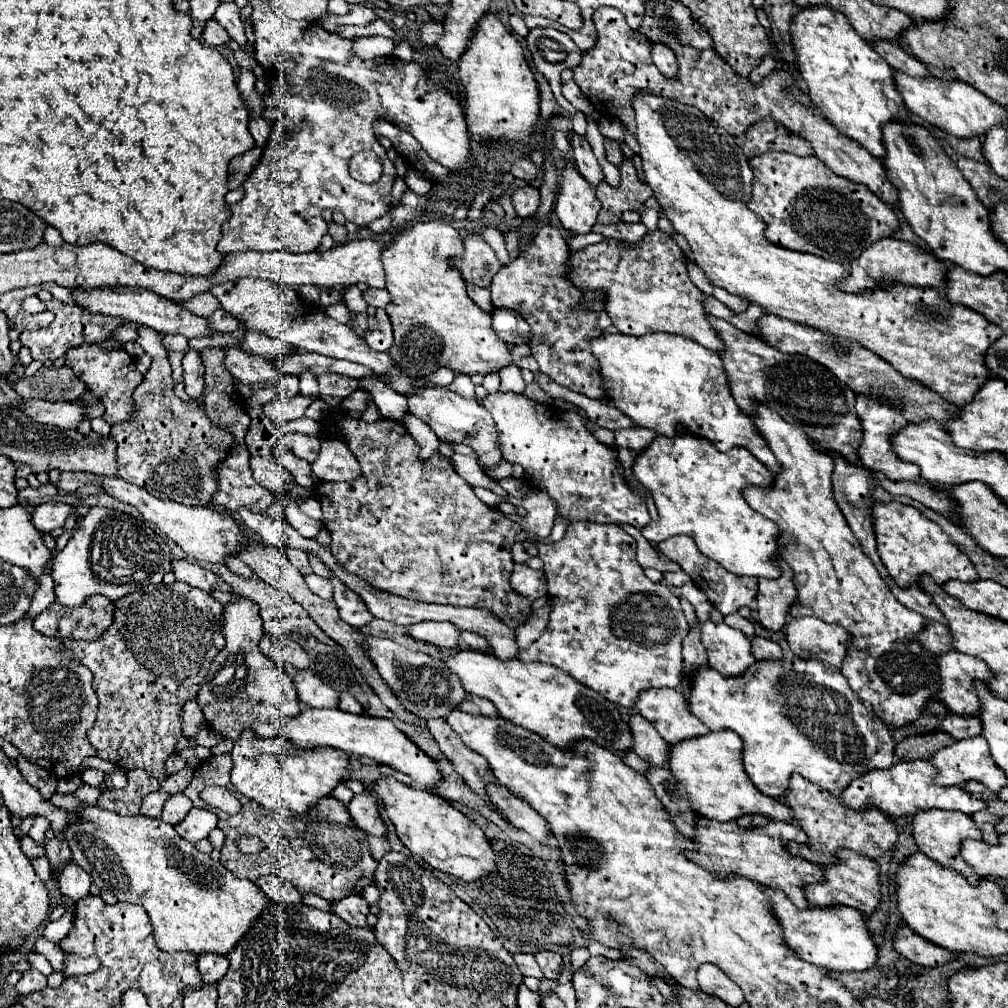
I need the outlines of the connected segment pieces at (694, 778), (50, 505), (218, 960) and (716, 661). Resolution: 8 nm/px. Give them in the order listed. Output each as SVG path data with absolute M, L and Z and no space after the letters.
M732 731L708 733L672 745L668 755L668 769L686 787L692 809L696 809L700 815L708 819L736 821L742 815L766 815L772 821L796 823L796 819L792 819L792 813L784 803L760 793L752 785L742 765L742 749L744 743L740 743L740 735Z
M48 501L48 503L40 503L34 511L32 511L32 525L38 527L38 531L42 533L50 533L58 527L64 525L66 517L70 515L72 507L68 503L62 501Z
M206 953L198 957L198 969L204 983L218 983L228 971L228 959L224 955Z
M702 623L702 643L708 651L710 667L722 675L742 675L754 663L750 639L726 623Z

